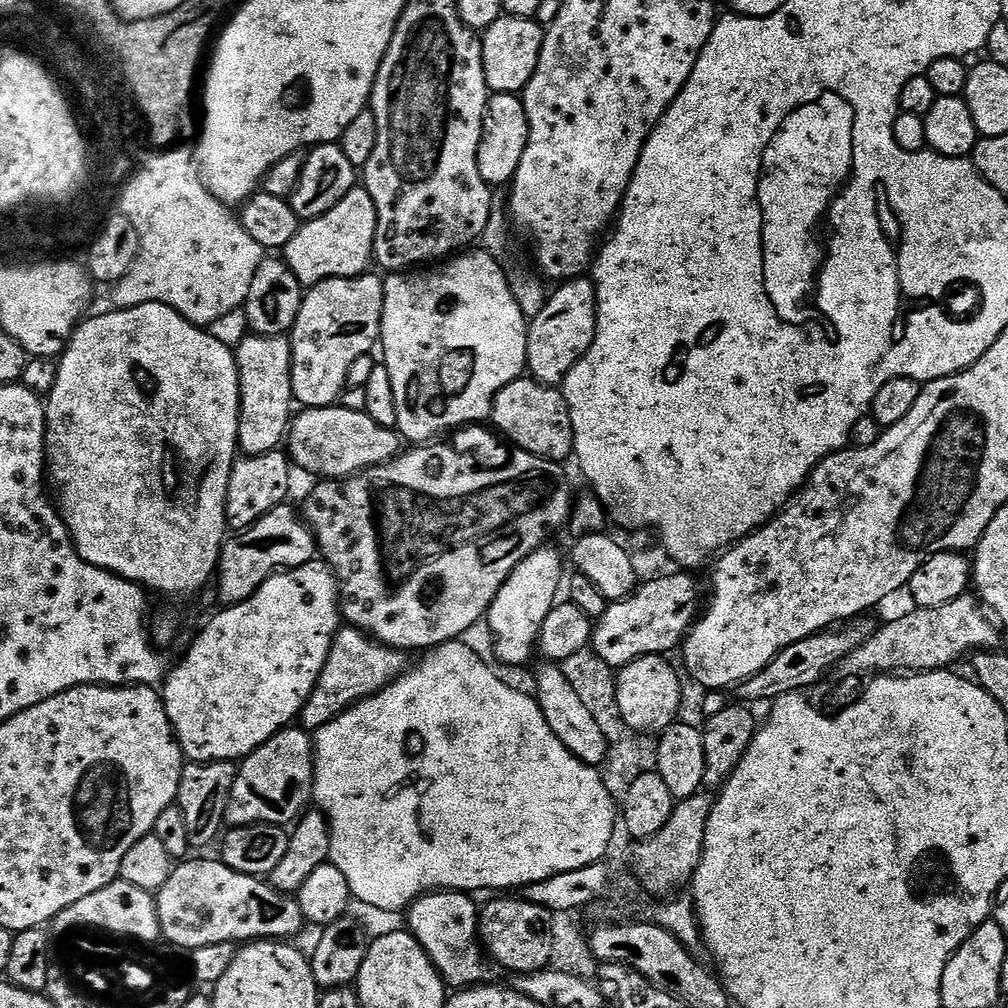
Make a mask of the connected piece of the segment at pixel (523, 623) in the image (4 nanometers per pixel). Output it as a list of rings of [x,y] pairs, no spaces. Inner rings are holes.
[[[541,546],[531,552],[498,590],[492,605],[488,607],[486,625],[496,639],[496,656],[504,664],[524,664],[537,651],[542,622],[546,614],[558,603],[562,592],[562,581],[566,571],[560,565],[560,556],[549,546]],[[561,579],[561,580],[560,580]]]

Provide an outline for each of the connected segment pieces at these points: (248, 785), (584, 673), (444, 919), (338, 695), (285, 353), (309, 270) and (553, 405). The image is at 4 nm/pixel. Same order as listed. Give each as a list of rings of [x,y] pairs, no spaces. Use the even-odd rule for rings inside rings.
[[[300,726],[283,728],[239,765],[225,821],[232,828],[245,828],[248,824],[291,825],[305,811],[304,803],[309,803],[315,761],[313,737]]]
[[[584,649],[578,654],[561,661],[560,667],[570,686],[581,699],[582,706],[590,711],[594,722],[601,727],[603,736],[608,740],[608,754],[601,769],[603,784],[614,798],[622,798],[634,778],[655,771],[657,764],[656,740],[653,737],[633,732],[625,726],[621,711],[618,710],[615,671],[602,662],[596,654]]]
[[[437,890],[418,897],[406,912],[407,931],[424,947],[445,985],[452,990],[483,985],[493,968],[480,942],[480,913],[472,900],[475,899],[467,892]]]
[[[342,626],[337,630],[334,642],[330,646],[330,655],[318,678],[316,688],[300,712],[299,723],[308,730],[321,728],[365,696],[382,691],[386,685],[392,684],[408,671],[410,660],[404,656],[407,655],[401,649],[387,648],[385,644],[358,628]]]
[[[248,334],[240,345],[235,345],[234,355],[240,375],[239,451],[245,456],[275,452],[285,443],[294,415],[292,341],[287,335]]]
[[[362,186],[354,187],[338,206],[326,214],[301,223],[300,228],[290,238],[282,250],[282,259],[294,270],[300,287],[307,290],[318,282],[330,278],[350,278],[363,276],[369,271],[368,263],[373,263],[372,247],[376,233],[376,211],[374,198]]]
[[[531,378],[510,382],[492,399],[491,423],[509,444],[526,450],[543,460],[564,462],[574,452],[574,430],[570,410],[559,387],[539,384]],[[496,423],[496,424],[495,424]]]

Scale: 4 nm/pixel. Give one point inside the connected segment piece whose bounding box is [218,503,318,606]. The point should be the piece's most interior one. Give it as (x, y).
(282, 539)

